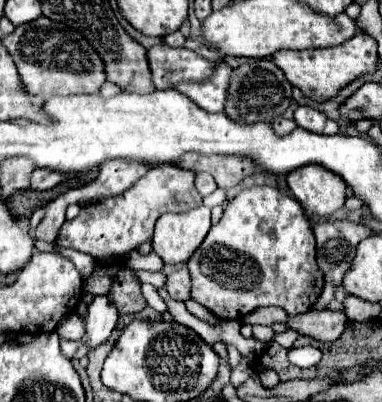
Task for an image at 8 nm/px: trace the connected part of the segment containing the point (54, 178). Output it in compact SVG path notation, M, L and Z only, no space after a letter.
M37 168L31 172L31 186L29 190L51 190L59 182L67 180L69 176L57 176L55 172L45 172L45 168Z

